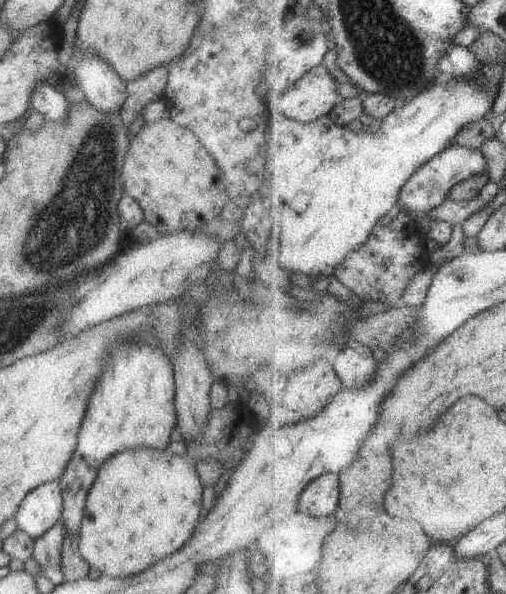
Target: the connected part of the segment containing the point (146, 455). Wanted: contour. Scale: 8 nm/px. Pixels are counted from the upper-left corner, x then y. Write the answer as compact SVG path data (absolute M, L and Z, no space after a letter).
M133 448L128 449L114 456L111 456L98 471L97 477L89 490L84 518L82 519L81 529L78 531L80 539L80 554L90 563L101 571L103 576L114 578L124 578L127 576L137 575L145 571L148 567L160 562L164 557L171 555L174 551L182 548L194 534L196 525L201 520L201 509L203 509L203 488L199 480L199 474L195 470L195 465L187 455L172 454L168 450L157 448Z

